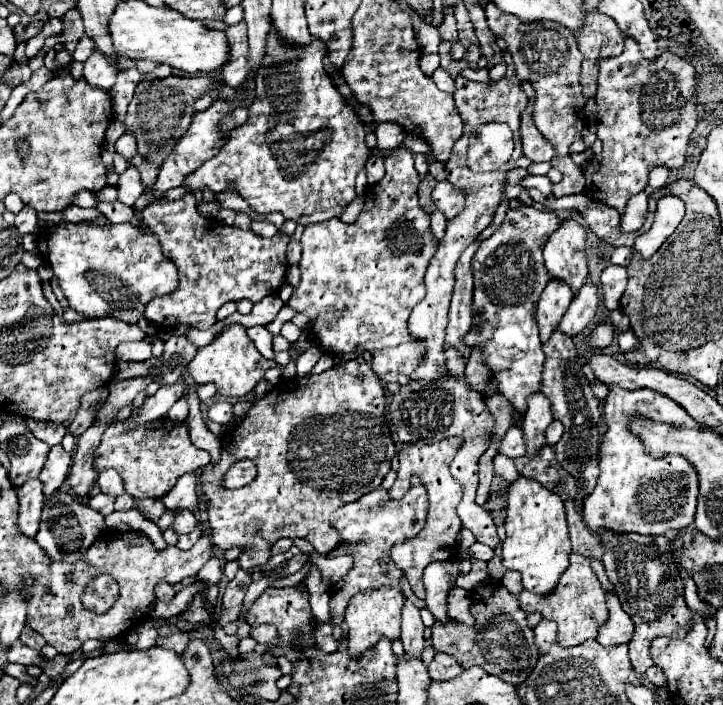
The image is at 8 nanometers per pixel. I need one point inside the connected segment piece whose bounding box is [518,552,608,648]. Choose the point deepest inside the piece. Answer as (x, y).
(578, 606)

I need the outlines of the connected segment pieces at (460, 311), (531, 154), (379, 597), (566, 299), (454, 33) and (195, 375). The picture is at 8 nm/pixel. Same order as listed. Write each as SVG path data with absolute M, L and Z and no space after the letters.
M478 242L464 250L460 256L460 262L456 264L456 286L454 296L450 304L450 322L446 328L446 342L454 344L458 352L468 358L470 348L462 342L464 334L472 326L472 272L470 272L470 260L474 252L478 250Z
M528 102L528 106L520 114L520 138L524 156L532 162L548 162L554 156L552 146L544 142L544 136L540 134L540 130L536 130L532 122L532 102Z
M380 588L368 594L356 594L346 610L346 626L348 626L348 654L354 660L360 660L370 648L376 646L380 638L390 642L400 638L400 614L404 606L404 596L396 588Z
M548 282L536 306L536 320L542 342L550 340L552 332L558 328L562 316L566 314L570 302L572 302L572 290L568 290L564 282Z
M444 8L444 22L442 26L438 26L440 34L444 40L448 42L456 42L458 40L458 30L456 30L456 20L454 20L454 14L450 8Z
M234 324L228 330L224 330L212 344L198 350L196 358L188 364L188 374L192 376L192 380L196 384L208 384L208 382L216 384L218 394L222 394L222 396L242 398L250 390L254 390L258 386L260 378L264 376L264 372L274 366L276 366L276 362L272 362L272 360L262 362L262 354L256 350L254 342L246 336L246 330L238 324Z

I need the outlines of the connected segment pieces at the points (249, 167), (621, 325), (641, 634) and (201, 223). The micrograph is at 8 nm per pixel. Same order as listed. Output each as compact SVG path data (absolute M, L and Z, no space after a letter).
M270 30L268 58L264 58L264 66L256 76L254 92L258 102L250 104L246 124L232 130L220 152L204 162L204 166L200 166L196 172L188 174L184 184L192 190L210 188L216 194L232 186L258 214L282 212L288 220L304 226L340 218L344 208L356 196L354 180L358 170L370 158L370 150L364 144L364 126L358 122L350 106L344 104L344 98L332 84L332 78L328 78L324 72L324 56L326 50L324 42L320 40L314 40L304 50L296 50L296 46L280 46L280 42L276 42L276 34Z
M612 310L612 312L610 312L610 324L612 324L618 332L626 332L626 330L630 330L628 316L626 316L622 310Z
M600 534L606 552L602 564L610 582L616 588L624 612L634 620L636 636L630 646L630 660L638 674L644 674L654 666L650 658L650 642L660 636L684 638L692 628L692 612L684 602L684 580L676 562L672 562L672 550L668 550L666 536L640 536L640 534Z
M186 194L180 200L156 200L148 204L142 210L142 222L160 238L164 254L172 258L172 262L178 266L180 274L180 286L172 294L164 298L154 298L148 302L144 316L164 328L174 328L178 322L192 324L198 330L208 330L216 322L216 312L226 304L226 302L240 302L240 300L250 300L250 302L260 302L264 296L274 294L280 290L286 282L286 270L288 270L288 260L286 260L286 246L290 238L286 234L276 232L272 238L262 238L250 230L240 230L236 226L224 226L216 222L214 218L204 218L198 214L196 208L196 198L194 194Z

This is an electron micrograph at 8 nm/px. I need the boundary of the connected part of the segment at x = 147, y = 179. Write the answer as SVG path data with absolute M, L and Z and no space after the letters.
M138 152L128 160L138 172L140 172L140 178L142 178L142 184L146 188L154 188L154 182L158 178L158 164L156 162L148 162L144 156L140 156Z

